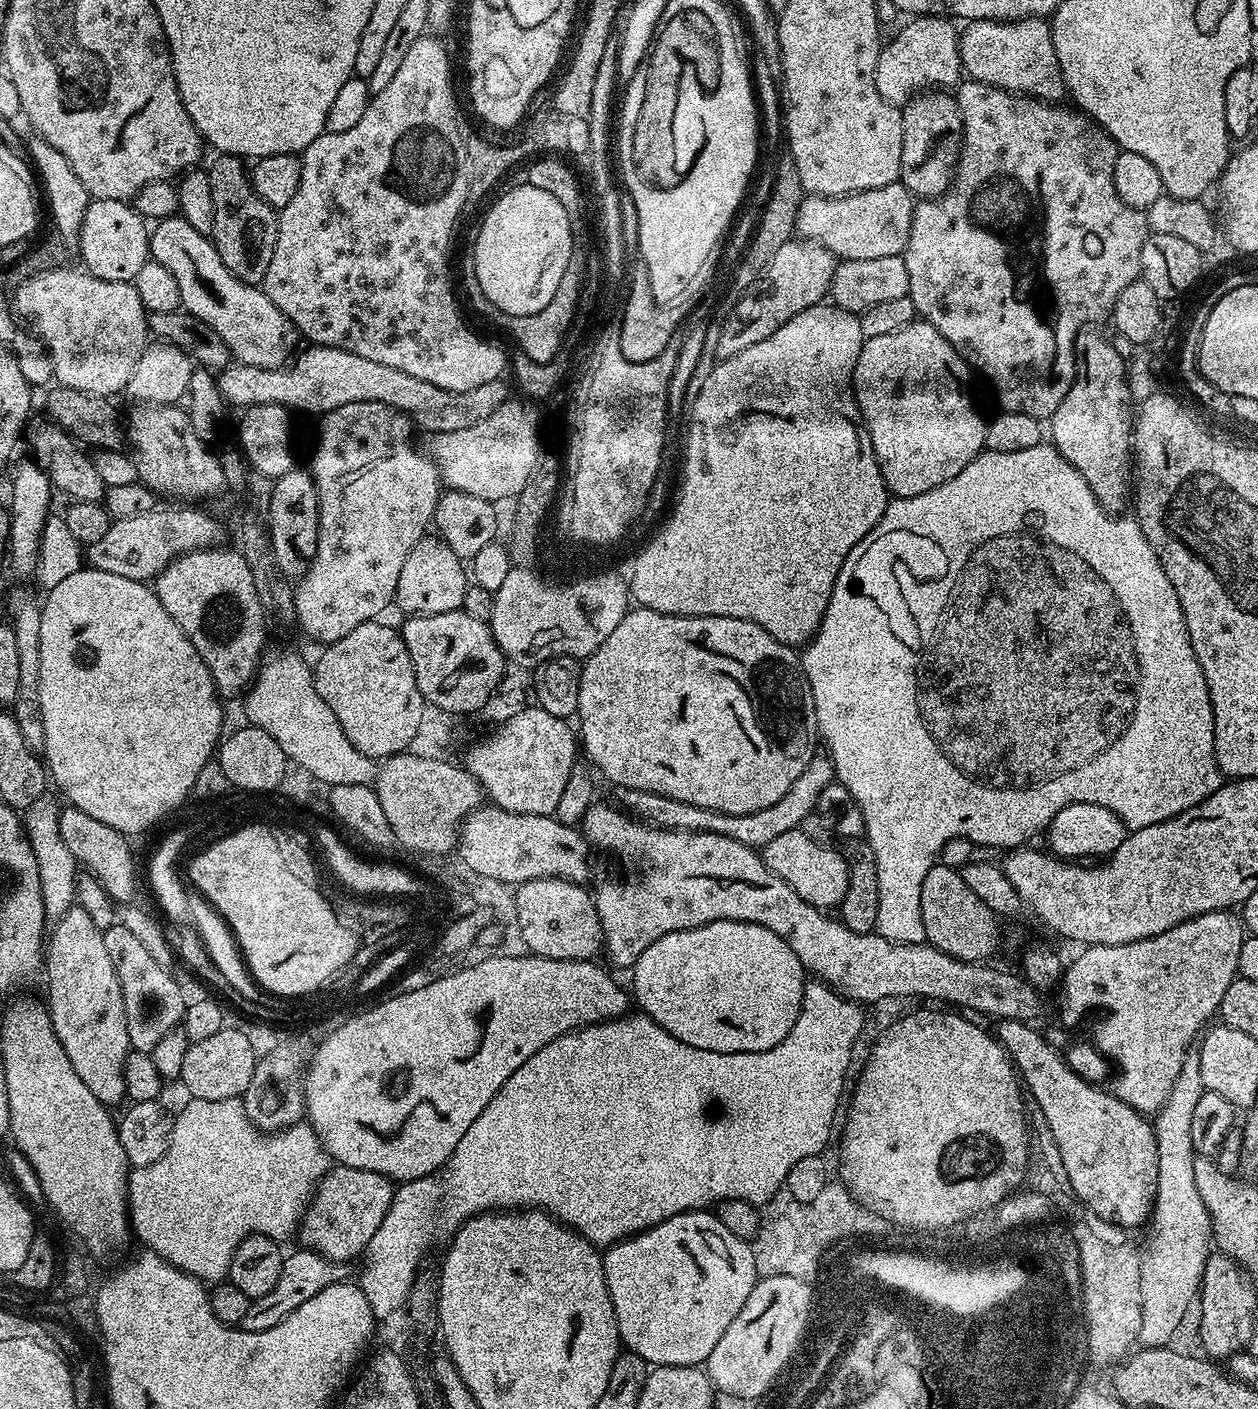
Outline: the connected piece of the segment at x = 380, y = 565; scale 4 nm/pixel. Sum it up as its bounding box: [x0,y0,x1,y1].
[296,402,442,646]

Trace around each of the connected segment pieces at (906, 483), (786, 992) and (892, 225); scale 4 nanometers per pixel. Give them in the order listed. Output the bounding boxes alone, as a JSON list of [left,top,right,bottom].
[[852,318,985,497],[630,920,806,1054],[795,182,914,260]]

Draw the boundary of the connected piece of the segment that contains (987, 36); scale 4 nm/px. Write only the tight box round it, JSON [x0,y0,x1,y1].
[958,19,1066,102]

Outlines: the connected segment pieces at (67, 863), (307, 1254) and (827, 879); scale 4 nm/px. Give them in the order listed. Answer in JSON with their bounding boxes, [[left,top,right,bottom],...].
[[22,794,79,918],[242,1250,349,1332],[762,830,848,910]]

